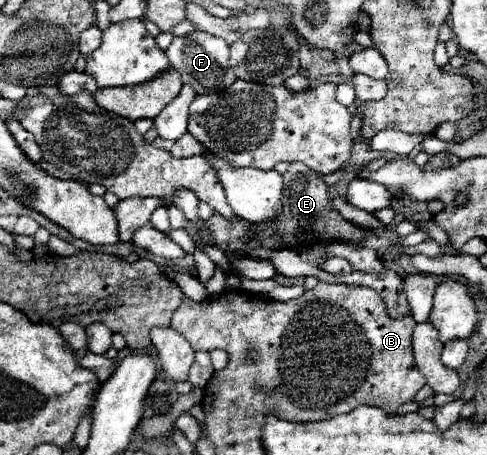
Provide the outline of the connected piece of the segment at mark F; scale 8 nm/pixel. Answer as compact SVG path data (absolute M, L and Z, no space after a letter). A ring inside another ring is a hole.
M200 30L190 32L186 36L176 36L166 50L168 60L180 72L182 82L190 84L196 90L196 94L216 94L234 84L236 74L232 74L232 68L228 64L228 56L230 56L228 52L230 46L222 38Z

